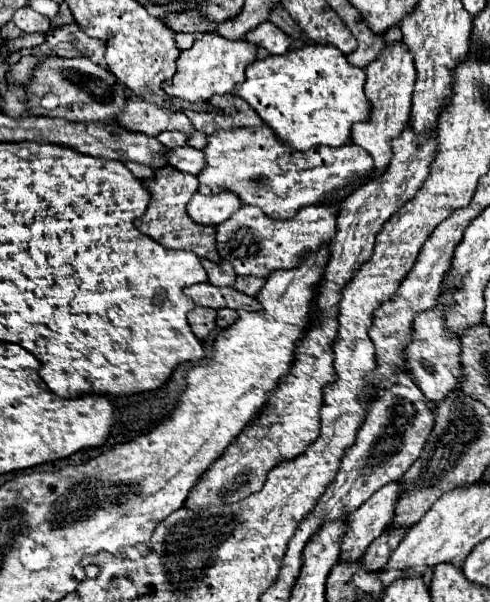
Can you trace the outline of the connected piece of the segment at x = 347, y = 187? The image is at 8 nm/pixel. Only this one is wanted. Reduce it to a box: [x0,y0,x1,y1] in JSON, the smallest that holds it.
[198,125,374,219]

